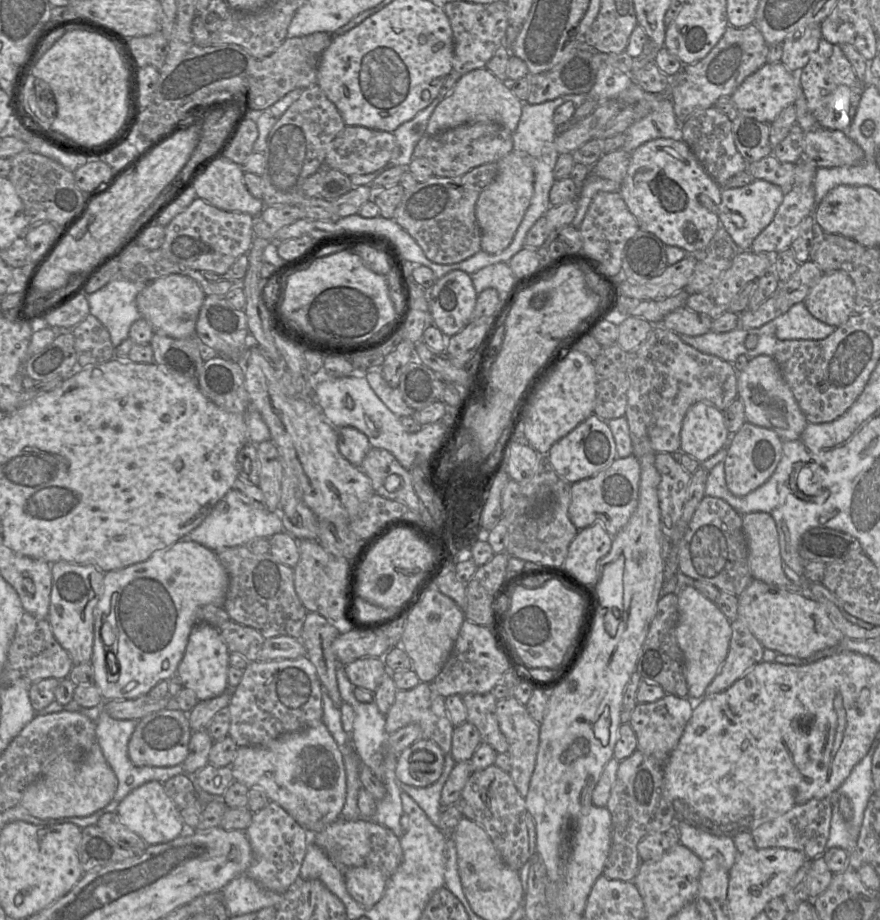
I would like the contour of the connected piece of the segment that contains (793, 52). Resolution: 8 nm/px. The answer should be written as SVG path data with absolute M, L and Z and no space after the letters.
M820 23L809 24L798 39L786 37L782 42L781 62L791 72L799 72L817 50L822 38Z

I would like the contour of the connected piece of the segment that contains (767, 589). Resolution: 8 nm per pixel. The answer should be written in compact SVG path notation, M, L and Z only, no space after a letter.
M752 580L737 598L737 619L747 625L764 649L806 659L818 651L836 646L843 639L824 606L816 600L806 599L758 580Z

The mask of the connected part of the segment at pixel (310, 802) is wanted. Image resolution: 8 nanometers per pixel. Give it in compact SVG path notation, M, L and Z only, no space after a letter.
M322 721L302 731L284 734L263 745L238 747L236 757L231 764L231 769L234 781L240 782L248 788L260 786L270 801L281 806L296 822L305 828L309 834L315 834L323 830L327 825L332 824L340 818L346 797L346 773L343 761L343 749L337 745Z

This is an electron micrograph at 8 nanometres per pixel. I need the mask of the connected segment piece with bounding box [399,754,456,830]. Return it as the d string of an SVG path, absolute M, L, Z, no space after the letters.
M448 754L445 756L442 774L435 783L427 787L413 787L403 783L399 784L401 791L408 794L425 812L431 822L441 830L443 830L443 824L440 819L442 811L440 805L441 792L455 765L455 760L451 754Z

